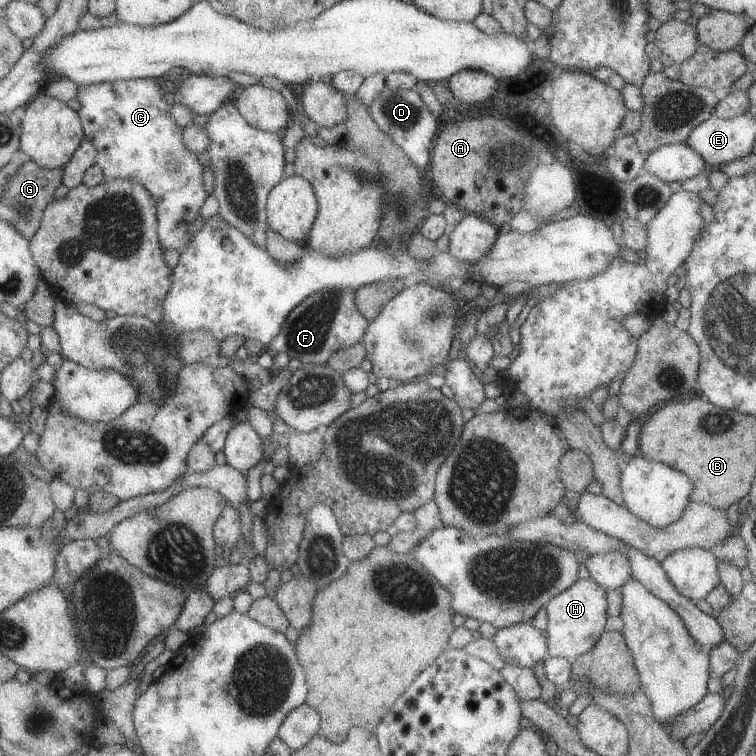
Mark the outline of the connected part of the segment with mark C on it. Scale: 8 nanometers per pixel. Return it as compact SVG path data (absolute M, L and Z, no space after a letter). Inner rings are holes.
M142 78L142 79L119 79L111 82L100 82L97 84L88 84L88 85L77 85L76 97L79 101L79 108L77 108L77 116L79 117L79 122L83 128L84 139L91 141L93 143L95 154L94 154L94 163L99 166L102 170L103 176L105 179L128 179L129 182L136 182L140 184L152 197L155 203L156 208L156 223L157 223L157 236L159 244L162 246L163 250L176 250L178 254L189 244L193 233L189 232L189 224L195 220L199 208L203 204L205 198L207 198L207 192L203 189L203 166L199 164L197 155L199 153L190 151L188 148L185 148L185 145L182 141L182 128L180 128L171 116L169 115L169 110L171 106L167 105L165 99L163 99L163 93L169 84L157 84L155 83L154 78Z

